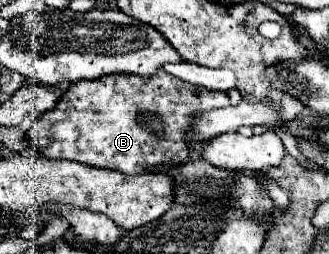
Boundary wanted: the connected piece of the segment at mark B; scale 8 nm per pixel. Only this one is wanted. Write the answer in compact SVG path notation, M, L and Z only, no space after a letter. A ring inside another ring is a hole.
M153 73L153 77L137 77L137 75L109 75L101 77L97 81L75 81L73 85L67 87L65 97L57 101L49 113L41 115L41 119L35 121L35 125L27 131L29 145L37 153L49 159L71 159L71 161L81 161L85 165L93 167L103 167L103 169L113 169L121 171L125 175L137 175L143 173L145 169L161 163L185 163L189 155L189 147L183 141L183 133L191 123L191 115L195 111L205 111L205 109L217 109L217 107L227 107L229 97L223 91L203 91L203 93L179 93L177 91L177 77L169 73ZM147 109L153 111L161 117L163 127L165 127L165 137L159 139L155 133L149 133L149 129L141 127L137 123L137 111Z

